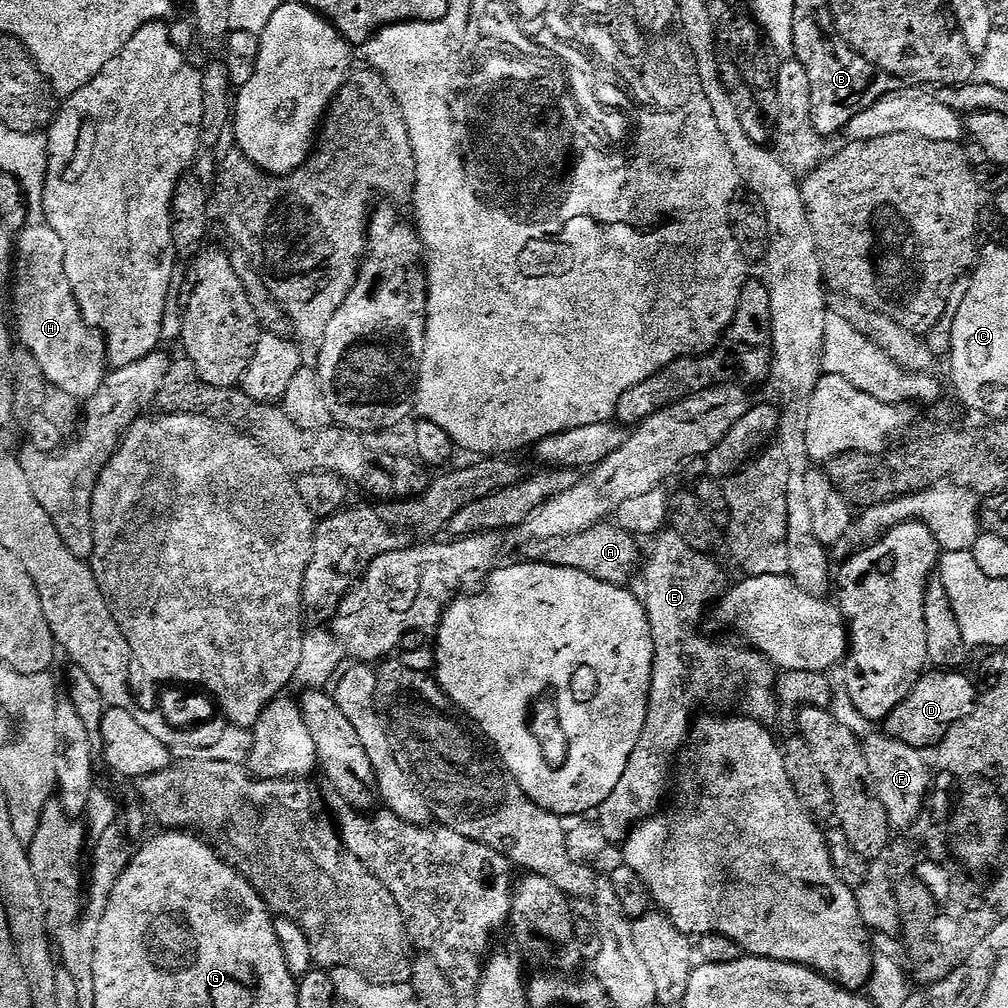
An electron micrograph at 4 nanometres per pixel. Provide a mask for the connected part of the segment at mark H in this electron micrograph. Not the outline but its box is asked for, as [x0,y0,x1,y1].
[10,223,110,401]

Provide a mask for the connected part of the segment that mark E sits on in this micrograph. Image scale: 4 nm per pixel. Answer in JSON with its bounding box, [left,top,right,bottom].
[594,531,780,845]

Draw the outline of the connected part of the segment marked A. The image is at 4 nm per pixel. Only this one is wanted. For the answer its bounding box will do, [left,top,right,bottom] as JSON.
[523,522,642,585]

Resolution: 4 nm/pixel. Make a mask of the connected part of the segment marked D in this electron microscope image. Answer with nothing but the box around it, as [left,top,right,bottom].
[883,670,978,750]

